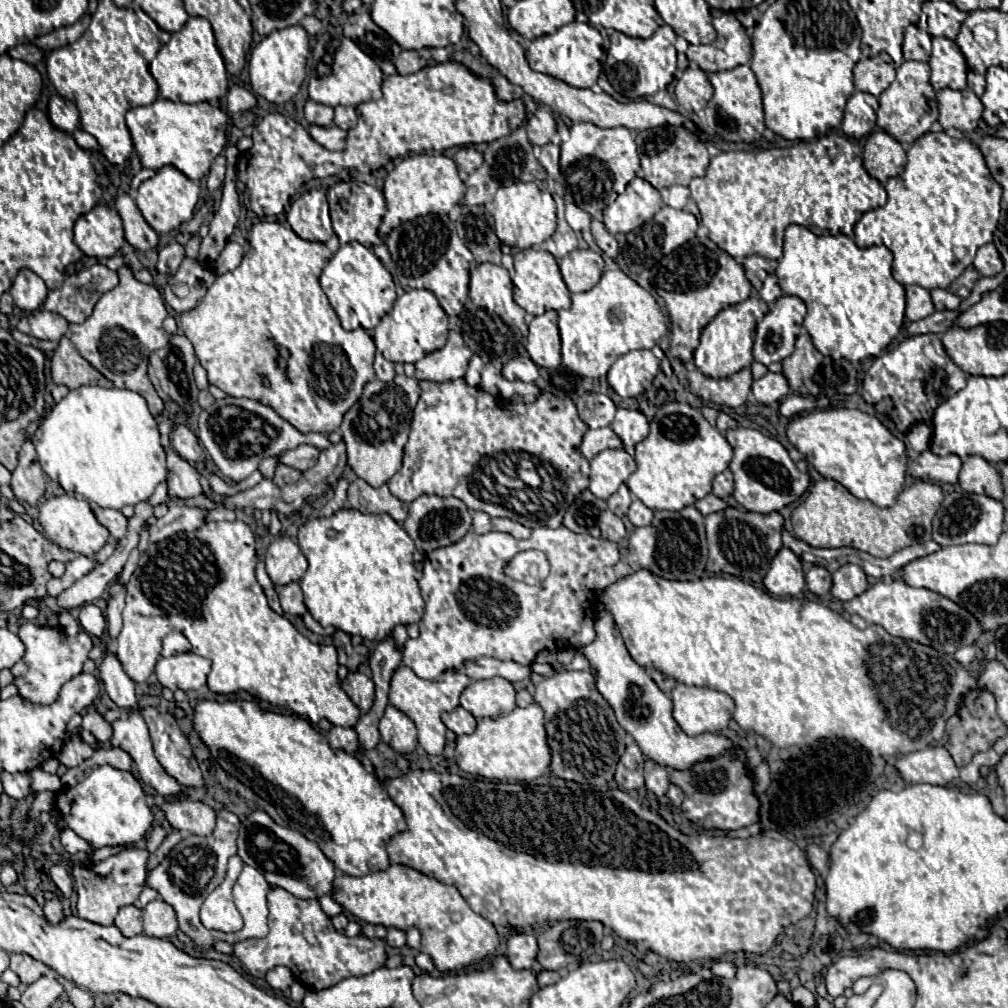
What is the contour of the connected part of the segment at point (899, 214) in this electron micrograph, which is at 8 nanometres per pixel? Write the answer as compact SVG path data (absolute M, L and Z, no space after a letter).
M926 132L912 144L904 174L890 178L886 192L888 202L878 210L866 212L858 220L854 226L854 240L860 248L886 244L894 254L892 274L904 286L918 284L926 290L948 288L972 264L976 250L992 242L1000 218L1002 188L992 178L982 152L972 146L968 138L952 138L946 132Z

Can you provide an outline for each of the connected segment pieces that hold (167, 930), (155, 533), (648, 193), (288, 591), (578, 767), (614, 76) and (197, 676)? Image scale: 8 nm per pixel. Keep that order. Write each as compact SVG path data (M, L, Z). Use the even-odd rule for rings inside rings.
M158 898L150 902L142 912L144 912L144 934L154 938L170 938L176 934L178 930L176 912L164 900Z
M174 504L154 526L150 526L150 542L160 542L176 532L194 532L206 522L206 518L206 508Z
M642 178L630 181L614 180L614 191L620 196L604 208L604 224L610 234L632 232L664 206L660 192L652 184L646 184Z
M290 582L286 586L282 586L278 590L280 594L280 604L282 604L282 610L286 614L296 614L296 616L304 616L308 610L304 606L304 596L302 596L302 590L296 582Z
M566 670L556 676L544 678L536 684L534 702L544 710L544 724L546 724L546 736L548 736L548 748L552 754L550 770L564 780L574 780L578 784L592 784L596 788L602 788L614 780L616 764L626 750L626 736L628 732L616 722L612 706L602 698L602 694L596 690L594 676L586 672Z
M660 26L650 38L630 38L622 32L610 32L610 50L608 50L608 64L604 72L610 84L626 98L640 98L652 96L658 90L664 90L676 72L676 50L674 50L676 34L670 26Z
M184 652L156 662L156 676L164 688L170 690L200 690L206 684L210 660L194 652Z

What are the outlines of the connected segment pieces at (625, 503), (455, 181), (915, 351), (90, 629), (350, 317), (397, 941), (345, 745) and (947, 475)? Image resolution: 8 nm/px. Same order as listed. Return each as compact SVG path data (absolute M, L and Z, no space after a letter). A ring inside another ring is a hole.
M622 484L622 486L620 486L620 488L606 500L608 508L610 508L616 516L620 516L620 518L628 512L630 502L632 502L632 494L630 494L630 490L628 490L626 484Z
M414 154L401 160L394 170L386 176L384 198L388 212L384 214L379 232L386 237L398 224L414 220L424 214L448 214L456 204L462 202L466 194L466 184L458 174L458 166L452 158L444 154Z
M920 334L920 336L912 336L912 338L902 340L894 350L886 352L884 356L878 356L874 360L874 364L868 370L868 376L864 376L862 398L868 404L876 404L882 398L890 396L896 402L896 408L890 414L890 418L896 422L896 428L900 432L908 432L910 426L914 426L916 422L932 424L932 416L934 416L936 406L942 404L944 400L948 400L950 396L954 396L958 390L962 390L966 386L966 378L968 378L966 372L960 370L946 356L936 334ZM924 340L930 340L932 346L936 348L936 352L946 360L944 368L936 366L932 360L928 360L924 356L924 352L922 352Z
M84 604L84 606L80 608L78 620L80 620L80 626L82 626L88 634L104 640L104 636L106 636L106 618L104 618L102 610L100 610L96 604Z
M350 242L342 246L336 256L332 256L332 260L322 270L320 286L330 300L330 306L336 308L344 330L356 330L358 327L366 330L375 328L382 316L392 310L396 301L395 283L390 272L360 242Z
M390 928L388 930L388 936L386 936L386 942L390 946L396 946L396 948L402 948L406 944L406 932L404 930L398 930L398 928Z
M332 726L328 734L328 742L332 748L340 748L348 754L354 754L358 750L358 734L354 728L344 728L344 726Z
M930 450L918 454L916 460L910 462L912 476L930 480L930 482L946 482L946 484L956 484L958 482L958 472L962 468L962 460L954 454L950 456L936 456Z

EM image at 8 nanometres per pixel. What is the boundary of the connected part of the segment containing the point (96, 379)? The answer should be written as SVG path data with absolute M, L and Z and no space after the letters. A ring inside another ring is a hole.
M62 336L62 340L58 342L58 348L54 350L52 356L52 380L56 384L64 384L70 390L92 384L92 386L102 386L102 388L110 388L112 382L106 380L96 368L90 366L90 362L86 362L78 350L74 348L74 344Z

